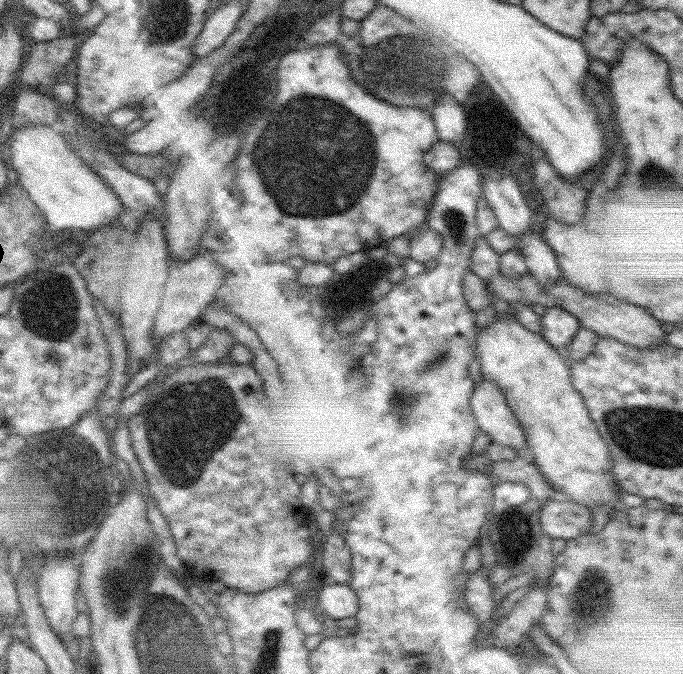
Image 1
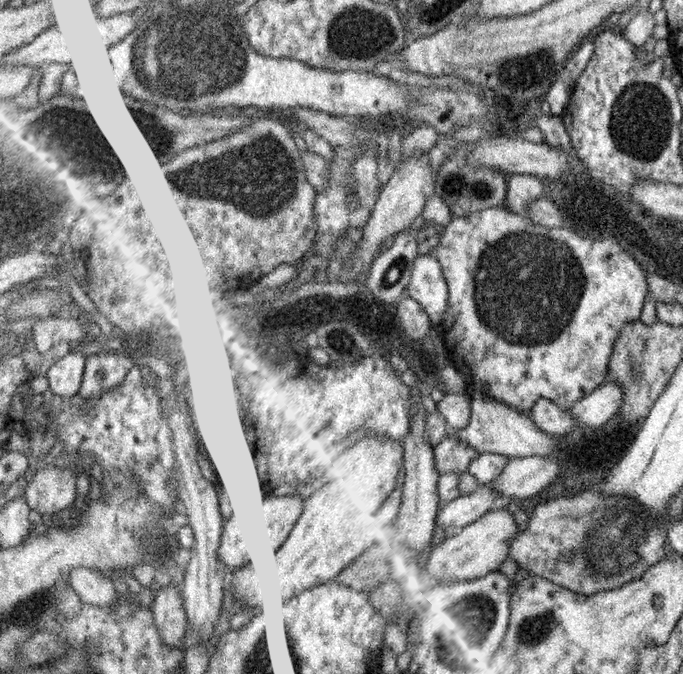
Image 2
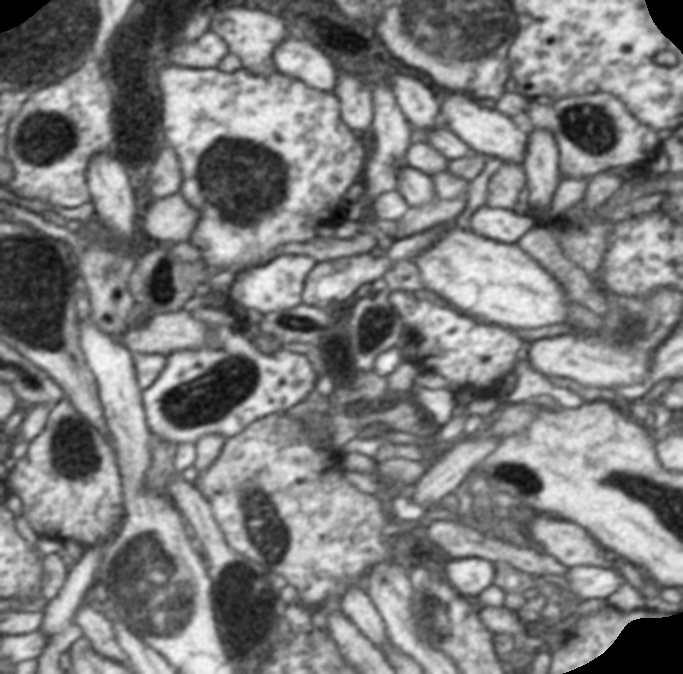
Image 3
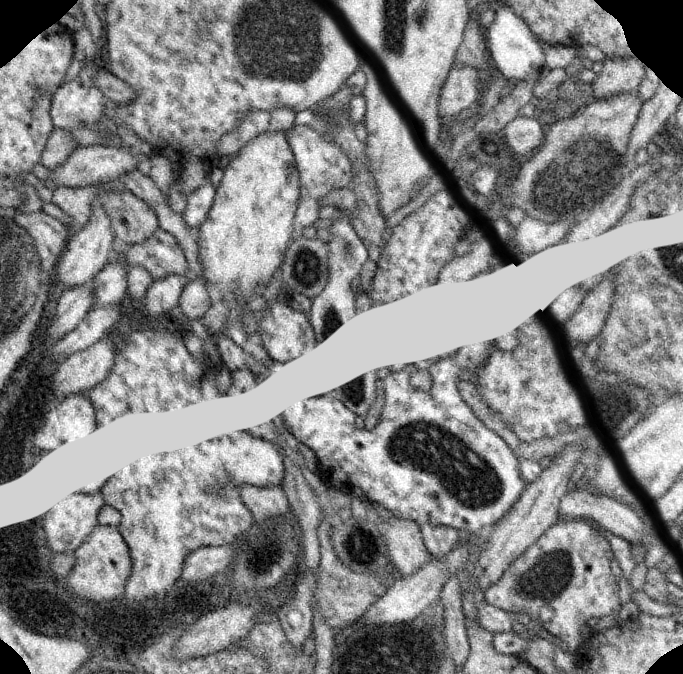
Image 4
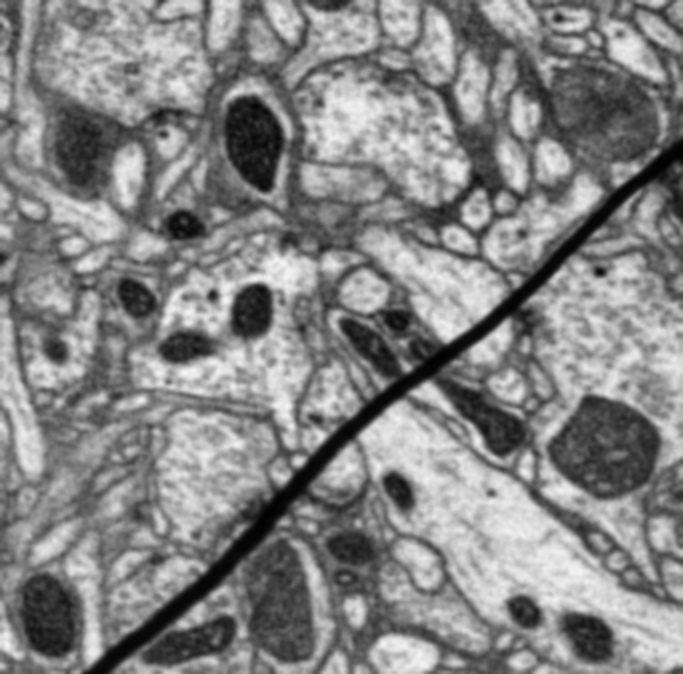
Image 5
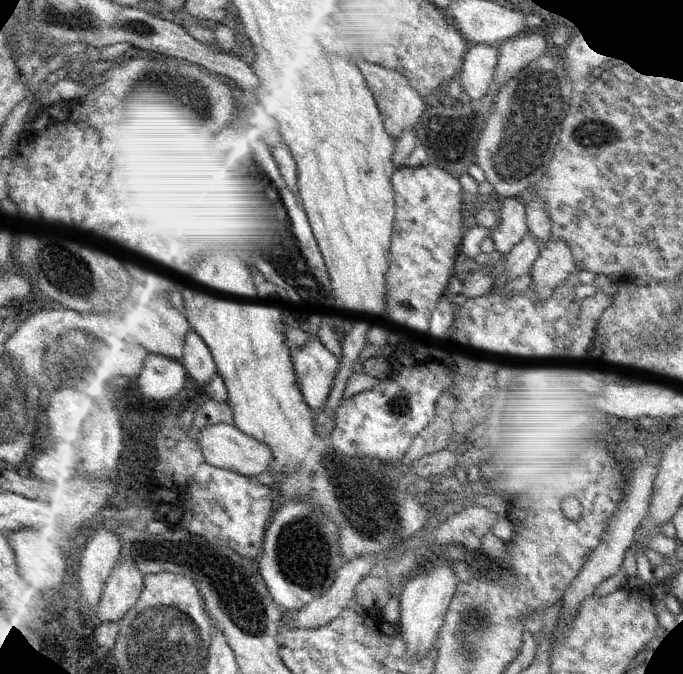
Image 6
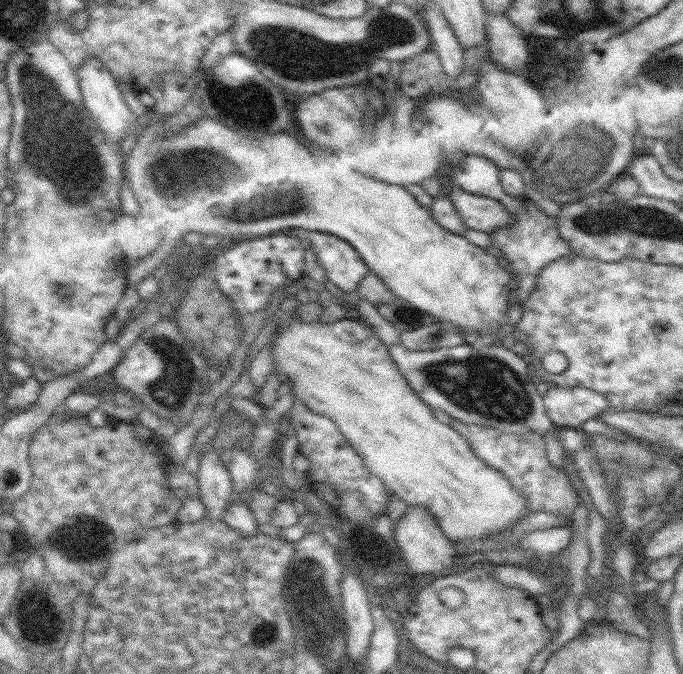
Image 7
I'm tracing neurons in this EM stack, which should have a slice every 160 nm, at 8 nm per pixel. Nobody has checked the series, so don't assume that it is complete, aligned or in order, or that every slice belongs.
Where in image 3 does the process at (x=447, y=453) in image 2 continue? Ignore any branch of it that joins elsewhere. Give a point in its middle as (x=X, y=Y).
(x=417, y=188)

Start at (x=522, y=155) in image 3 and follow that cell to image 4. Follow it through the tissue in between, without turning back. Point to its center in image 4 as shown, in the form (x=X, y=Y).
(x=87, y=251)

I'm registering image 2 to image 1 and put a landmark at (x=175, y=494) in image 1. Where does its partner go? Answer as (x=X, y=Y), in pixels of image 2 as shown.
(x=187, y=170)

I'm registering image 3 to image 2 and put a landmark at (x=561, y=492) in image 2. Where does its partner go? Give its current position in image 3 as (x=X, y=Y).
(x=426, y=88)

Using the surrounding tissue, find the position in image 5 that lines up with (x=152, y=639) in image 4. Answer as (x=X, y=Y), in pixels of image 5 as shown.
(x=251, y=3)

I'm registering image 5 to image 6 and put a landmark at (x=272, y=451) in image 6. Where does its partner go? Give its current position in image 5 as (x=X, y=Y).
(x=344, y=198)

